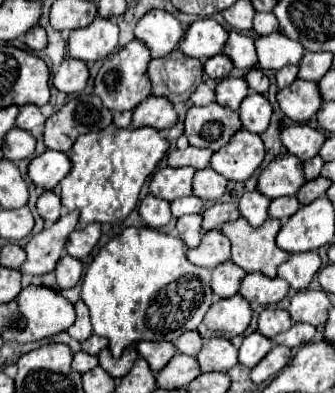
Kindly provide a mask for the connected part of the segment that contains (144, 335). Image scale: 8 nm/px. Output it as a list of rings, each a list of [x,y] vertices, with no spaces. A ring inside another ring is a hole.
[[[127,227],[121,235],[111,239],[95,255],[89,265],[83,285],[81,299],[89,307],[93,331],[109,339],[109,349],[115,359],[121,357],[121,351],[137,341],[175,341],[185,331],[193,331],[203,321],[207,309],[213,303],[211,291],[211,271],[197,267],[187,259],[185,243],[179,237],[159,233],[151,227]]]

